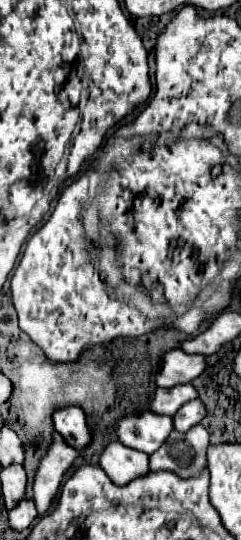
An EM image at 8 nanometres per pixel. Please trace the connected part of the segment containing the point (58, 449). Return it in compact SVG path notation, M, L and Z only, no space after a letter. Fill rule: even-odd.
M54 433L54 441L46 457L40 461L40 467L34 479L34 503L38 507L40 517L48 515L52 501L58 497L62 477L78 457L80 453L74 447L66 445L58 433Z

